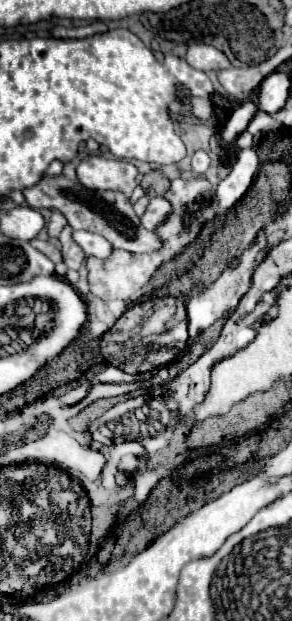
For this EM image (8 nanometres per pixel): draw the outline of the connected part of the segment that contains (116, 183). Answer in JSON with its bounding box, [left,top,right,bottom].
[76,156,138,198]

